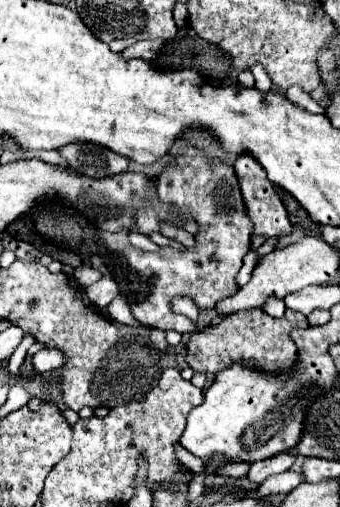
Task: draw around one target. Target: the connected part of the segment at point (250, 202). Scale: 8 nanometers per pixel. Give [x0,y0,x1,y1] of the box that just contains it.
[235,154,291,238]

